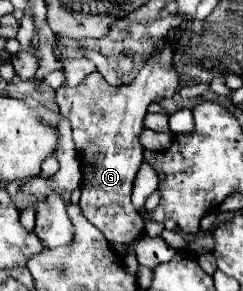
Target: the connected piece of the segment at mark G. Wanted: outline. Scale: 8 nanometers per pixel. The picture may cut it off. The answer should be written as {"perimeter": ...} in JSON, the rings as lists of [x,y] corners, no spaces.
{"perimeter":[[[166,42],[126,86],[110,86],[98,72],[92,72],[78,86],[56,90],[56,104],[60,114],[70,120],[76,152],[82,160],[82,214],[108,242],[134,242],[144,232],[144,220],[132,206],[130,194],[144,154],[140,132],[144,130],[146,108],[156,98],[172,98],[178,90],[178,72],[172,66],[172,56],[174,46]]]}

